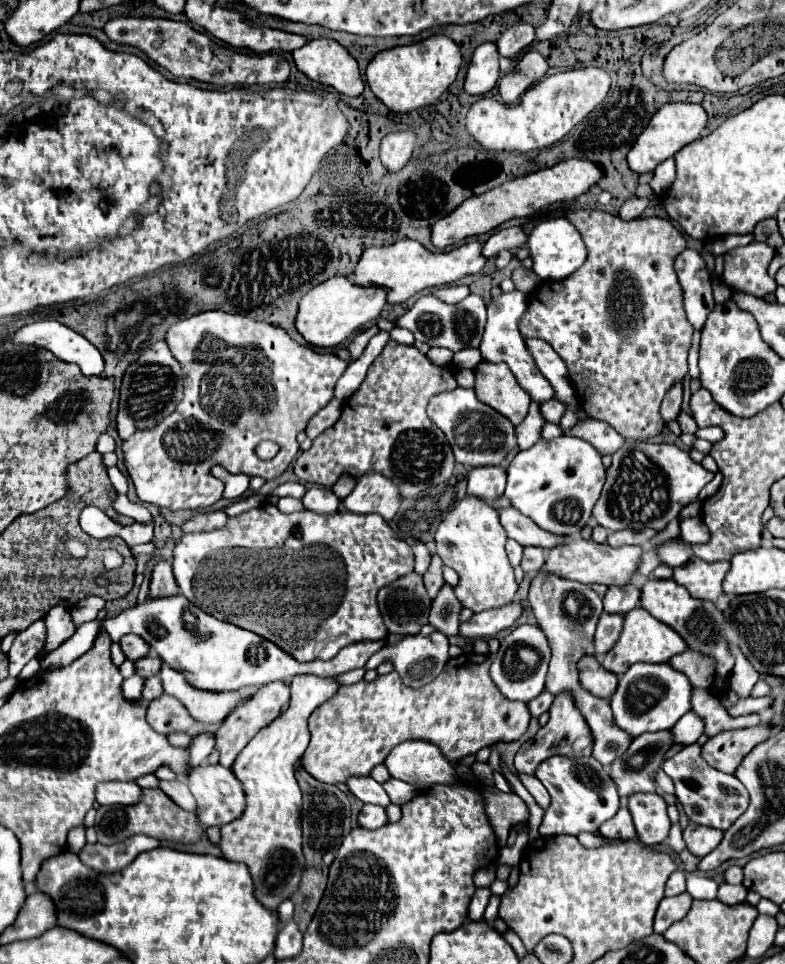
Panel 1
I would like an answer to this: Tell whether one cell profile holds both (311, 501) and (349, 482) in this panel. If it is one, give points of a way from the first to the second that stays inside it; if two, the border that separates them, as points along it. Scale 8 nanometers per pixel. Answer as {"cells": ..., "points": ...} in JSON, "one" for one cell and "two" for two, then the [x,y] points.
{"cells":"two","points":[[331,488],[331,491],[333,491],[333,493],[337,495],[337,497],[340,500],[342,500]]}

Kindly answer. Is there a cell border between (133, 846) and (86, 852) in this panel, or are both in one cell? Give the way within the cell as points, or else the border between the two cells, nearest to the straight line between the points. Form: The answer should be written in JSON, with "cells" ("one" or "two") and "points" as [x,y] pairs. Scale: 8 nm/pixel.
{"cells":"one","points":[[109,852]]}

